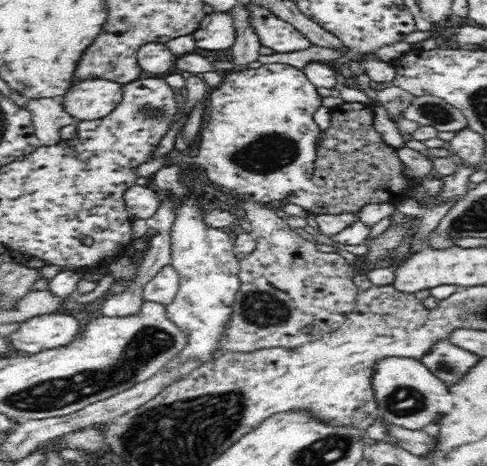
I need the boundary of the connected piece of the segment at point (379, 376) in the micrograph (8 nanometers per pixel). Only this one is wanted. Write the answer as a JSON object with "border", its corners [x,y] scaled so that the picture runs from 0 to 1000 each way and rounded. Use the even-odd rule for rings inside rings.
{"border":[[[834,766],[776,770],[766,785],[764,828],[778,893],[797,908],[842,923],[862,923],[881,910],[895,910],[903,893],[899,854],[920,845],[920,828],[895,811],[862,773]]]}

